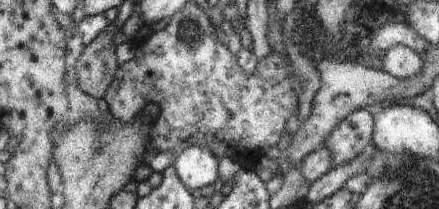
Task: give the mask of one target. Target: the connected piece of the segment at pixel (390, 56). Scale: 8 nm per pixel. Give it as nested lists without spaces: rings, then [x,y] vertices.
[[[403,44],[387,49],[382,57],[382,70],[398,79],[410,79],[422,71],[423,60],[414,50]]]

